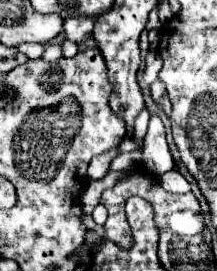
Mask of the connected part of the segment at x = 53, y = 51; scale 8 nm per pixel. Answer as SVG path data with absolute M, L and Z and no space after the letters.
M52 41L52 43L48 43L48 45L44 47L44 55L42 55L40 59L42 59L42 61L48 61L48 63L56 63L60 57L62 57L62 43Z

